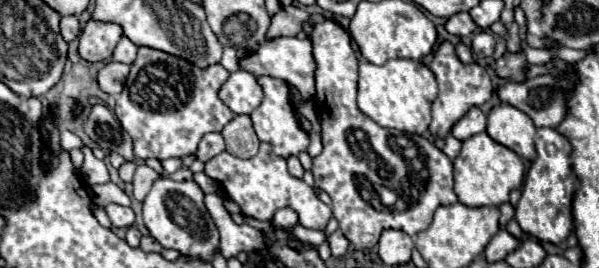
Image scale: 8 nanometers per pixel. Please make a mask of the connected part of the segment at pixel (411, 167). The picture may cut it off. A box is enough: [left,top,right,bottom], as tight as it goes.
[313,19,457,249]

